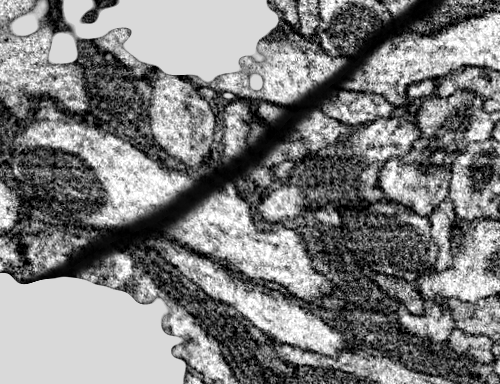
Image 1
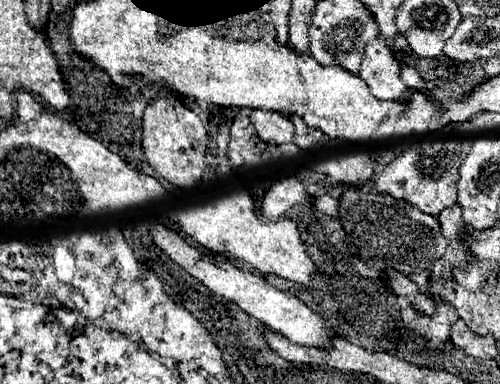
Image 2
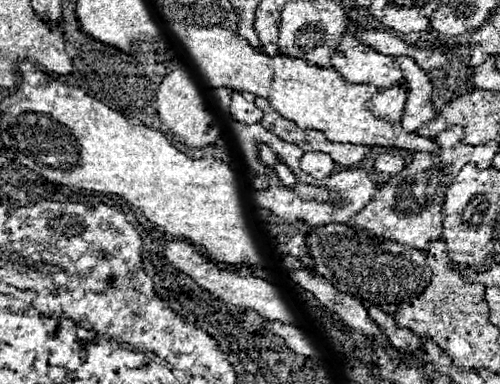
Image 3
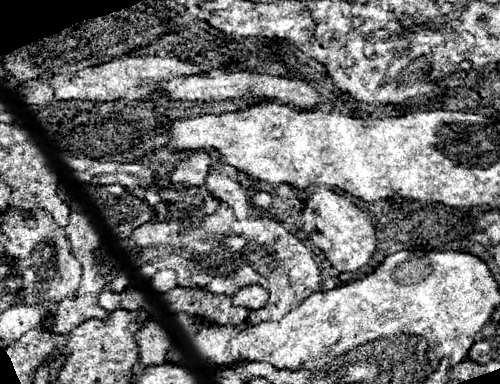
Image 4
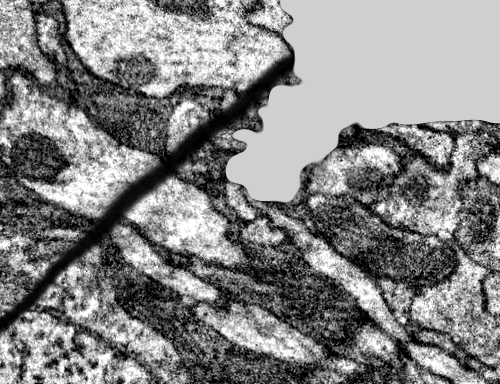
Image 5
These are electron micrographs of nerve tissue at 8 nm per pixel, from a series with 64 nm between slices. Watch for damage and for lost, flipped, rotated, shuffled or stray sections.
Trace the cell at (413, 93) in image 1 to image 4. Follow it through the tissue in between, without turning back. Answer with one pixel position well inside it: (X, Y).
(154, 341)

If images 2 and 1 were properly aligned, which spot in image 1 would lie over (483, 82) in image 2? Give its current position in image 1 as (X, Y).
(462, 31)

